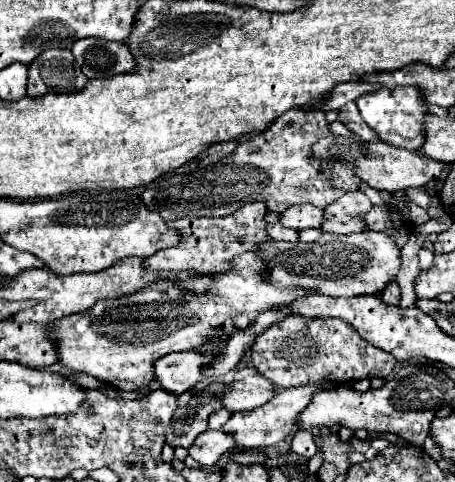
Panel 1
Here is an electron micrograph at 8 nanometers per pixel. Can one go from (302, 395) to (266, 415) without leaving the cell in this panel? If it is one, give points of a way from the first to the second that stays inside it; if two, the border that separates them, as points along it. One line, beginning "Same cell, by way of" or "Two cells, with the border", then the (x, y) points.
Same cell, by way of (288, 411)

